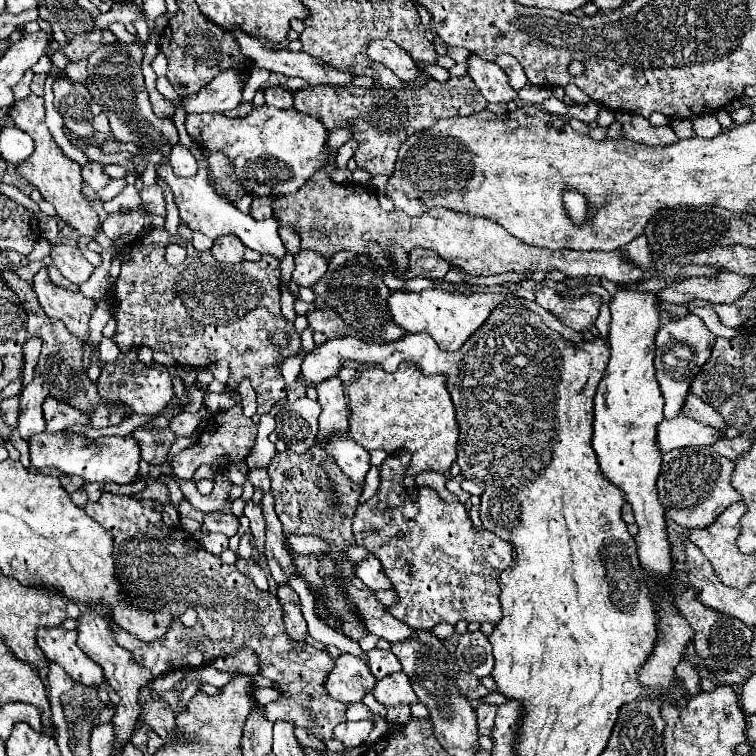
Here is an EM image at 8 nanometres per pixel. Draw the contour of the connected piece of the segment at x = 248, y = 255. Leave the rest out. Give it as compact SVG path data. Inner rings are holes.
M236 236L216 238L214 246L212 246L212 254L218 262L228 262L228 264L236 264L242 260L248 260L248 262L260 260L260 254L252 252L250 248L240 244L240 238L236 238Z

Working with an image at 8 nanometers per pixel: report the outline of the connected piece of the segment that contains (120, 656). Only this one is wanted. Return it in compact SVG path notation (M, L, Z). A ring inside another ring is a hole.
M82 608L82 616L78 620L78 646L96 662L102 666L106 680L110 684L110 688L120 696L120 704L116 706L116 716L114 716L114 726L116 726L116 742L128 742L134 722L140 716L140 692L142 688L148 688L150 682L154 680L154 676L150 672L146 672L146 668L140 668L140 664L136 664L136 660L132 660L132 654L118 646L110 626L104 618L100 618L100 614L94 608Z

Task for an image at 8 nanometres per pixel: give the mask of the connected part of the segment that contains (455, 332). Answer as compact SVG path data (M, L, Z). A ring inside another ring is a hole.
M426 288L418 294L414 292L394 292L388 300L388 308L392 312L392 318L396 324L400 324L406 332L428 332L436 344L446 350L446 352L454 352L458 350L470 336L472 332L476 332L476 328L480 328L480 324L484 324L484 320L488 320L492 308L504 304L504 302L512 302L512 304L526 304L528 310L536 312L544 324L556 332L560 332L566 340L574 342L574 344L580 344L584 342L584 336L582 332L576 332L576 330L570 330L568 326L564 326L556 316L552 316L550 312L546 312L542 306L538 306L536 302L532 300L522 300L514 294L468 294L468 296L462 296L462 294L454 294L454 292L448 292L444 288Z

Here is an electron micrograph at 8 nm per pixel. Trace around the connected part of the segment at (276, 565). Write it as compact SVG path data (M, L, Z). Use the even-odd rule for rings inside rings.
M266 492L262 498L262 510L264 510L264 518L266 518L264 556L266 556L266 562L270 566L270 574L278 582L278 586L288 584L288 580L292 576L300 578L300 574L296 572L296 566L292 564L292 554L284 548L282 524L274 512L274 498L270 492Z

